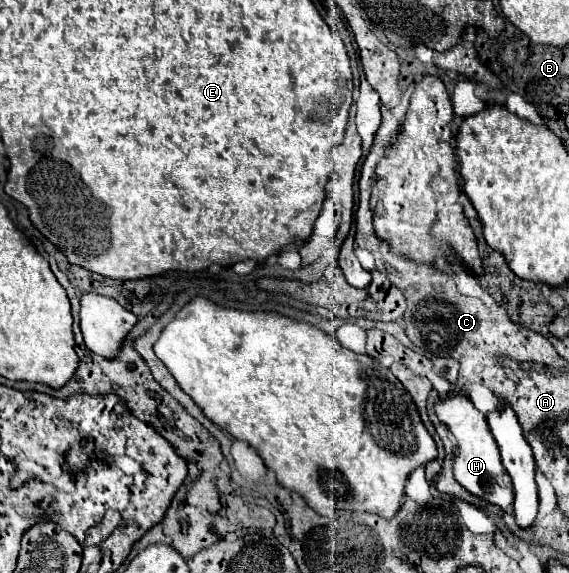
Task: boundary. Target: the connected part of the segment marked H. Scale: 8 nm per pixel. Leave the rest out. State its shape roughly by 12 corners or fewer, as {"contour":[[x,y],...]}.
{"contour":[[466,395],[438,397],[458,441],[456,481],[508,509],[514,501],[486,415]]}

